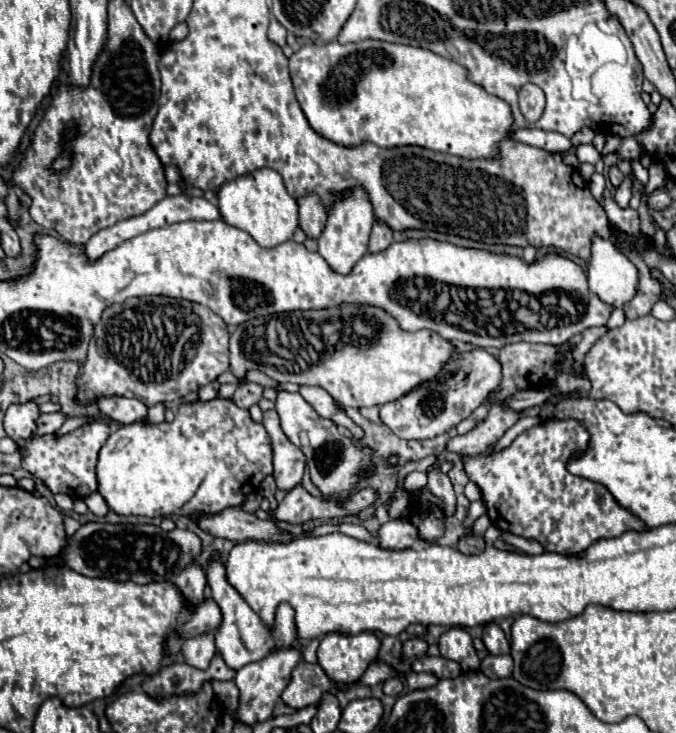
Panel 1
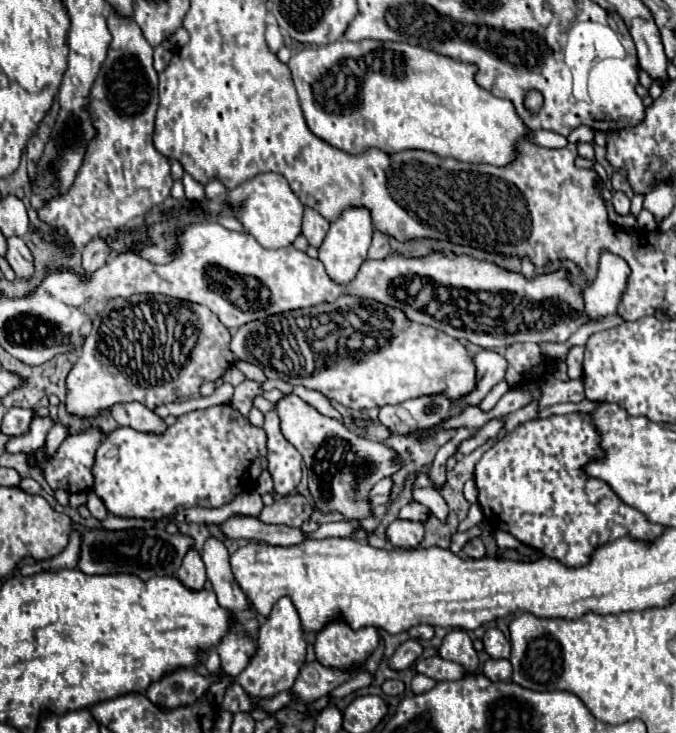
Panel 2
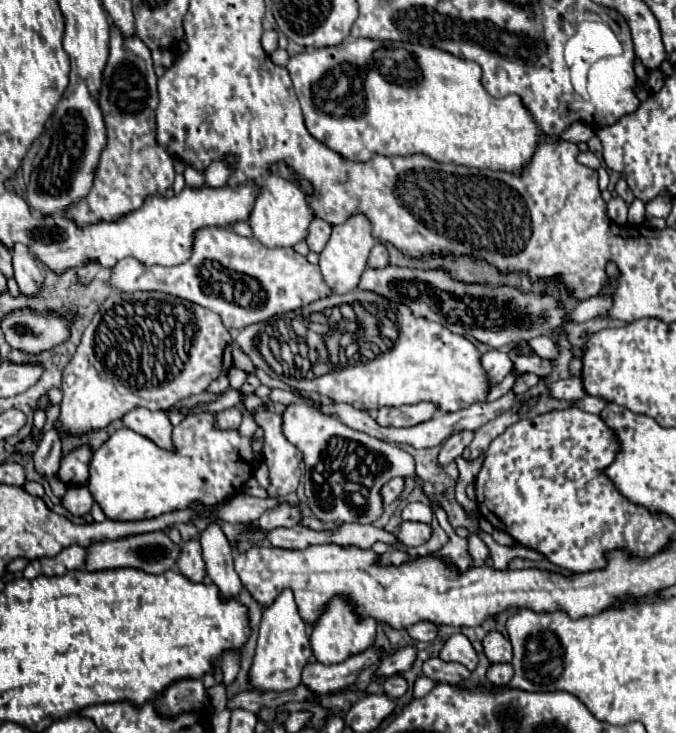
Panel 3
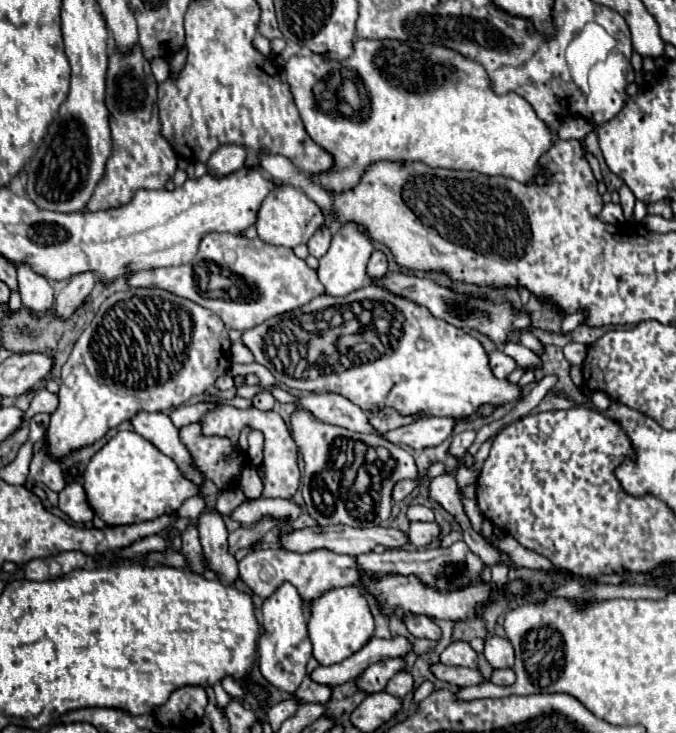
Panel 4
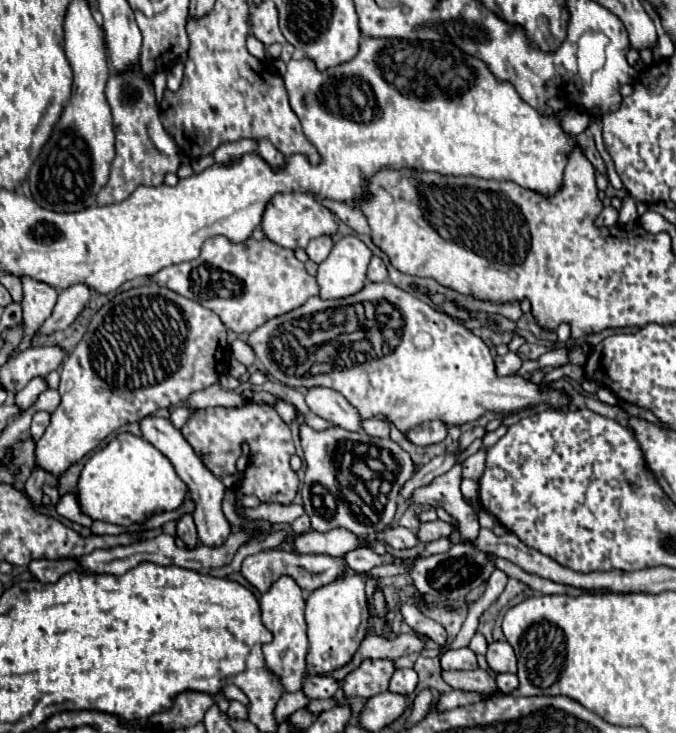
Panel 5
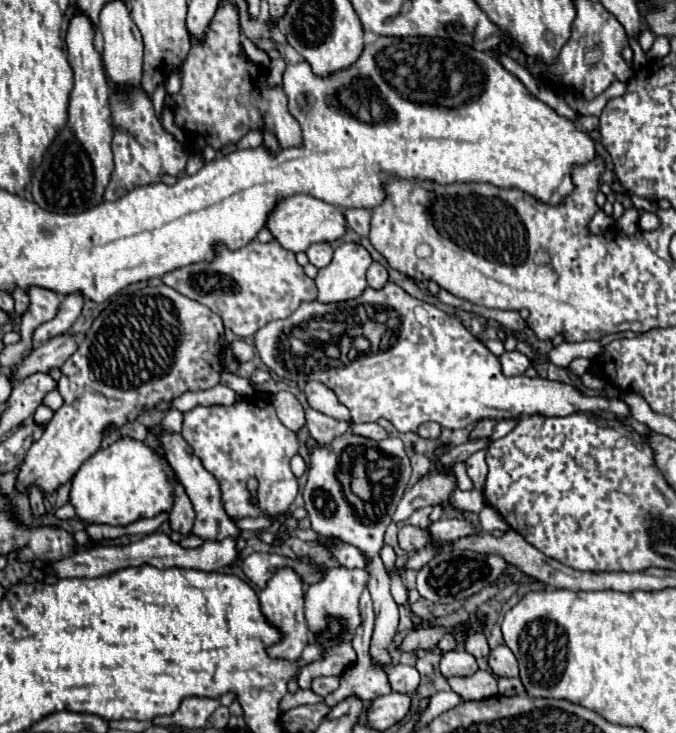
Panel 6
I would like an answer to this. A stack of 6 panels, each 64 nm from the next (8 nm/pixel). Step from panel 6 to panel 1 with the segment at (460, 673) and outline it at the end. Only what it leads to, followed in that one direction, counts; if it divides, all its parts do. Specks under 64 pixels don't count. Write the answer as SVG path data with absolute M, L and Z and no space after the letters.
M452 628L452 630L444 632L442 638L440 638L438 648L440 648L440 654L444 658L458 662L464 672L478 670L478 666L480 666L480 660L476 656L474 646L472 646L472 638L466 630Z

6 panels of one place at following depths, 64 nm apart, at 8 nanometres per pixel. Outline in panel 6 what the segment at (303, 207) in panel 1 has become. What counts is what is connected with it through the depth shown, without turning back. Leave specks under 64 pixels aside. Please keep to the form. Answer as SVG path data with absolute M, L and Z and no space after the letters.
M322 242L322 244L312 244L312 246L306 250L310 262L312 262L316 268L328 266L330 260L332 260L332 252L334 252L332 246L326 244L326 242Z

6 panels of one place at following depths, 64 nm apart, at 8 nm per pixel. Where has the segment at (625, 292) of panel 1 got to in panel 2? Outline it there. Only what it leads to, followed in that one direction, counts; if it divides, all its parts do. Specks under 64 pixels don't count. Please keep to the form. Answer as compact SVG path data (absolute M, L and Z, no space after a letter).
M610 252L600 256L600 272L588 288L584 288L584 312L588 318L604 318L616 312L624 284L628 280L628 264Z

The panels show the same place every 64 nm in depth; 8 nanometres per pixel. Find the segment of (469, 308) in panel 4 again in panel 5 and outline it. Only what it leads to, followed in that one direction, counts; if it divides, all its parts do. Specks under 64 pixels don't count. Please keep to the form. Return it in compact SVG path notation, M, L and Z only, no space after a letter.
M432 294L432 300L434 300L434 304L442 310L442 312L446 312L446 314L450 314L450 316L456 316L456 318L468 318L468 312L464 312L464 310L458 310L452 302L448 302L442 294Z

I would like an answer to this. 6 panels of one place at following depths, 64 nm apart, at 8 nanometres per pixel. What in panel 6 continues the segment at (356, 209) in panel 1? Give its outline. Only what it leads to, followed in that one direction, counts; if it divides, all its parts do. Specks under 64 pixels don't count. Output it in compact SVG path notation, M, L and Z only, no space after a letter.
M346 242L334 250L332 264L322 268L316 276L318 302L346 302L358 298L366 290L366 270L372 264L370 254L352 242Z

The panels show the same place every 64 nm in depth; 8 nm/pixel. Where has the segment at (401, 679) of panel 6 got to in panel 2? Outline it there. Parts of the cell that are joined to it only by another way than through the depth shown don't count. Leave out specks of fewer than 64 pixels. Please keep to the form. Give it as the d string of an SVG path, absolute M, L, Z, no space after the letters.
M386 680L382 684L382 692L386 696L402 696L404 694L404 682L402 680Z

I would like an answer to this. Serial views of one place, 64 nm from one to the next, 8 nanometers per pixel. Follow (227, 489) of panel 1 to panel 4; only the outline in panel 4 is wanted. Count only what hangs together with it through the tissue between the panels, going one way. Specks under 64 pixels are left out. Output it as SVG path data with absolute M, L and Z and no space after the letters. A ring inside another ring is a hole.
M188 424L188 428L180 428L180 438L192 452L192 458L204 476L220 484L222 490L230 486L230 480L238 474L242 462L242 454L238 454L236 460L224 460L224 456L232 452L230 440L200 436L200 424ZM132 430L118 432L92 456L82 474L82 486L94 514L110 526L126 526L160 518L178 510L186 498L198 494L196 486L180 476L178 466L168 456L160 454L154 444Z

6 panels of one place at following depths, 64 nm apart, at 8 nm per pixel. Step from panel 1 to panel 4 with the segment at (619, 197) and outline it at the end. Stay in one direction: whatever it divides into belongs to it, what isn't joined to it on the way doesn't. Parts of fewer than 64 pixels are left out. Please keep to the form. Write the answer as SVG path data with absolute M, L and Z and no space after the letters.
M606 204L600 212L600 220L606 222L606 224L620 224L624 222L624 216L622 216L622 208L618 204Z

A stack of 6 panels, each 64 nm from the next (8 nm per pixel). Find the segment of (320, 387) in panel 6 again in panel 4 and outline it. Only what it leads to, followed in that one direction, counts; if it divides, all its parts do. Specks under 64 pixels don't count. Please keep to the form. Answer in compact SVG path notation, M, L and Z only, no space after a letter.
M274 387L271 390L274 398L281 403L304 404L320 422L336 424L352 432L372 432L368 416L350 400L334 392L314 392L306 396L296 396L290 391Z

